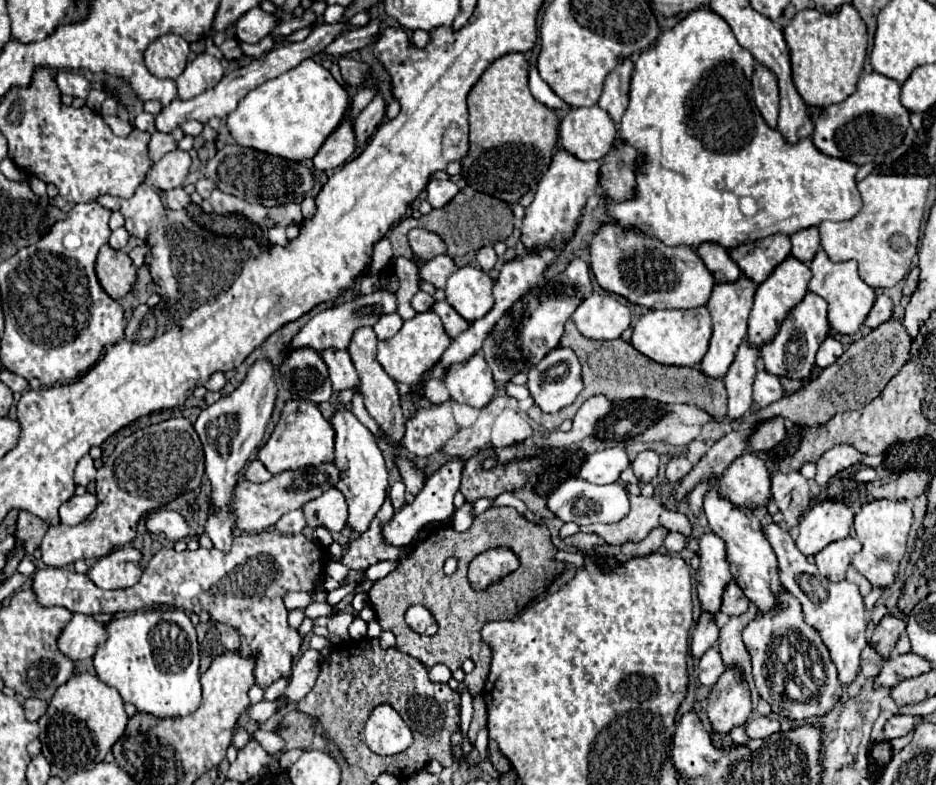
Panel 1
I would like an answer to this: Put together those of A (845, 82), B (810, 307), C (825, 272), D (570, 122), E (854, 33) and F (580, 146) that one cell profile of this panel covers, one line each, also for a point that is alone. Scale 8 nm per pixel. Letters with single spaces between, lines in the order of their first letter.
A E
B
C
D F

